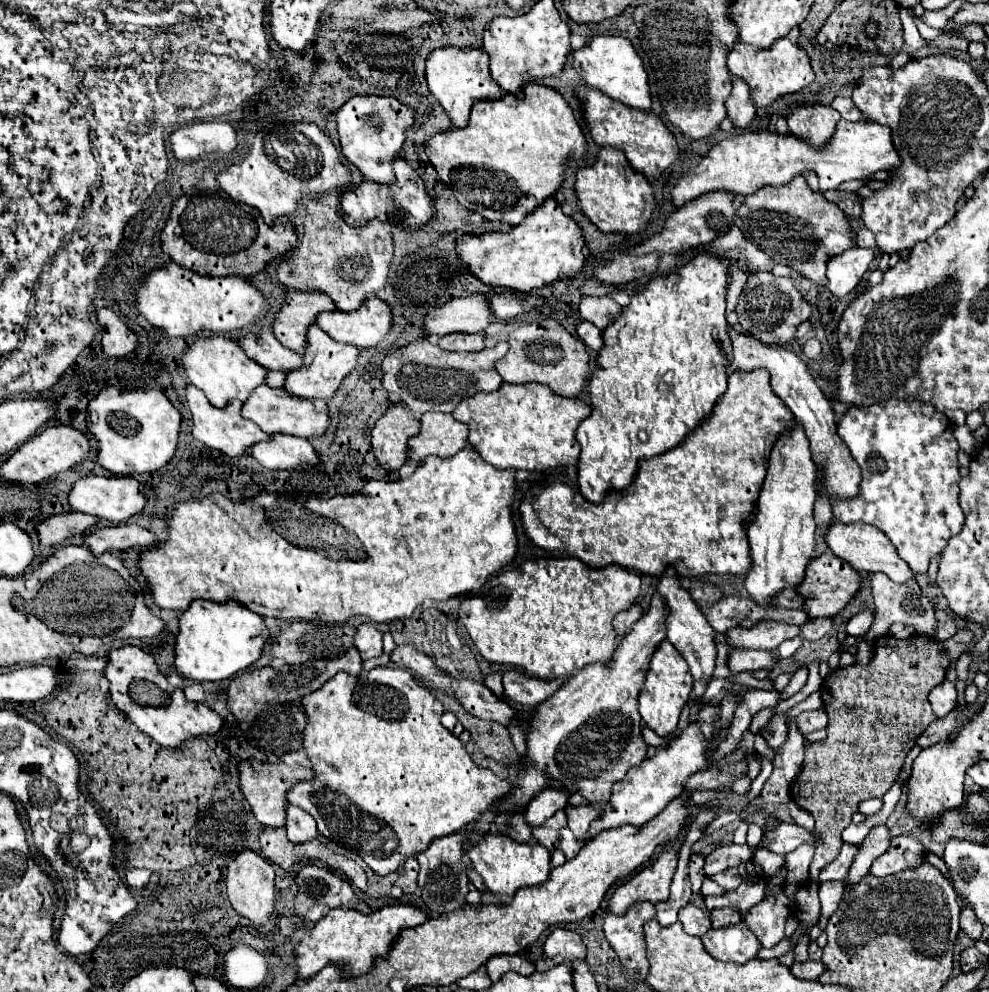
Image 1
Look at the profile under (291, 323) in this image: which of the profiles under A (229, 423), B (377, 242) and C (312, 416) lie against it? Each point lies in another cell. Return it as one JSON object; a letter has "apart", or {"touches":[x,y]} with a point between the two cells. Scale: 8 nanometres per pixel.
{"A":"apart","B":{"touches":[316,289]},"C":"apart"}

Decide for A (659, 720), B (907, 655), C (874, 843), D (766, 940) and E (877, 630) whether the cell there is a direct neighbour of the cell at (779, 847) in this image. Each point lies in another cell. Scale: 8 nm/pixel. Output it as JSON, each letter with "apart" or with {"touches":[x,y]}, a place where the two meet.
{"A":"apart","B":{"touches":[817,838]},"C":"apart","D":{"touches":[800,845]},"E":"apart"}

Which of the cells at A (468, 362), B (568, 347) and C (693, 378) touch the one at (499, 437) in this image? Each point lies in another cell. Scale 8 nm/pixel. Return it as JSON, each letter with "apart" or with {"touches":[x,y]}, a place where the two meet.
{"A":{"touches":[476,393]},"B":{"touches":[544,385]},"C":{"touches":[576,430]}}

